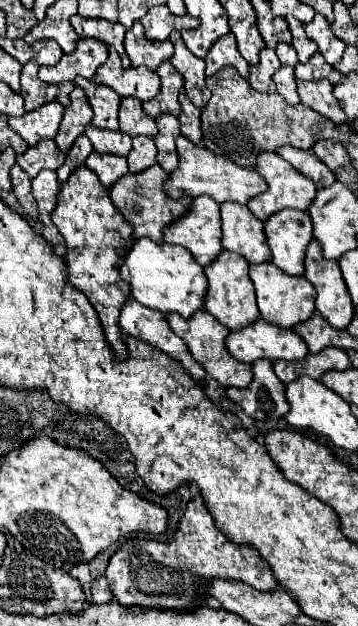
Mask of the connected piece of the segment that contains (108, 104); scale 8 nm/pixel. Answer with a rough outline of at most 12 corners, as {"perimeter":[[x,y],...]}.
{"perimeter":[[84,77],[74,83],[84,89],[94,111],[92,125],[118,129],[120,97],[114,89],[94,85]]}

